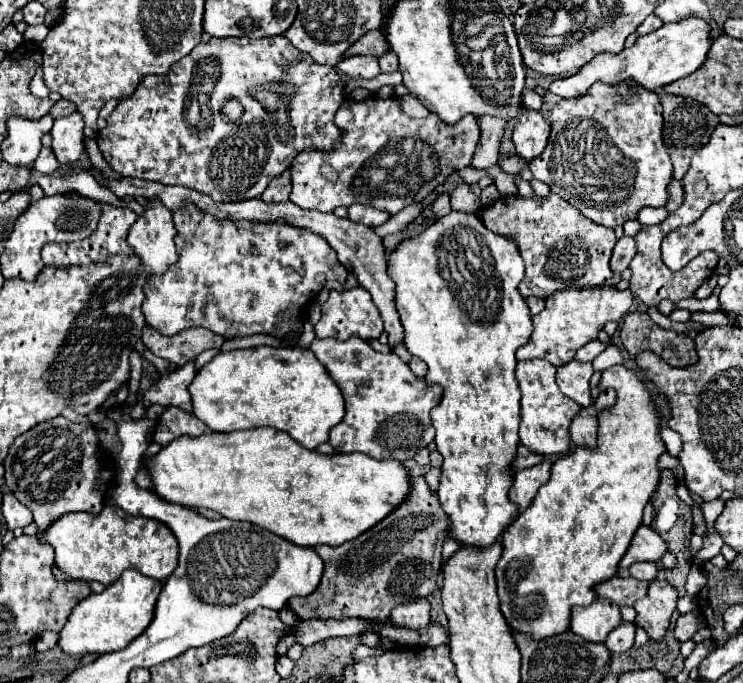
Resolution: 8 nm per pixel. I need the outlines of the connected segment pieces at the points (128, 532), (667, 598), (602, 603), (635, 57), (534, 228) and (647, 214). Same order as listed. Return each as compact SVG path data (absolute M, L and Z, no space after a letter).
M106 504L100 514L70 512L60 516L40 534L40 542L54 548L54 562L68 578L96 580L104 586L116 582L128 568L164 582L178 564L178 540L166 524L144 516L130 516L110 504Z
M654 580L648 586L648 594L634 604L638 628L644 628L652 642L660 642L670 626L670 616L676 610L676 588L666 580Z
M596 598L584 608L572 606L570 612L570 630L588 642L604 642L620 622L620 608L606 598Z
M686 18L680 22L670 22L670 24L664 24L662 28L654 30L650 34L640 36L632 48L624 48L618 54L610 54L610 52L596 54L574 76L556 78L550 86L550 92L558 94L562 98L576 98L576 96L584 96L594 82L620 84L626 80L632 82L632 86L630 86L632 92L638 86L654 92L666 84L672 84L684 76L690 76L692 72L696 72L704 64L706 52L710 46L712 46L710 26L704 20Z
M550 192L546 198L540 198L540 196L534 196L534 198L500 196L490 206L484 206L484 210L480 212L480 220L494 234L508 236L516 242L516 246L524 258L524 264L526 264L524 280L518 286L518 292L524 298L528 298L528 296L548 298L550 294L554 294L558 290L594 288L594 286L602 286L606 280L612 278L610 256L612 256L612 248L616 244L614 230L602 228L598 224L590 224L590 220L586 220L584 216L578 216L578 212L574 212L574 208L570 208L570 204L566 204L566 200L562 200L554 192Z
M644 208L642 214L638 214L638 222L644 226L652 226L664 222L666 216L668 216L666 208Z

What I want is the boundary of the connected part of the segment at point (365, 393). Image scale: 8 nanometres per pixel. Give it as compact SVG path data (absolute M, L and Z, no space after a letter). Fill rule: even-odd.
M350 336L350 340L314 340L310 350L326 366L346 400L344 420L332 428L330 444L338 452L362 452L376 460L410 460L418 448L434 440L430 410L442 400L442 388L426 384L410 372L394 352L380 354L368 342Z

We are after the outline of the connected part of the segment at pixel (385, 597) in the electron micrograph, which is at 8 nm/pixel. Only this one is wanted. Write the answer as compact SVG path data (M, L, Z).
M422 476L412 478L412 494L400 508L396 508L396 512L388 516L388 520L382 520L374 526L374 530L364 532L356 540L338 548L314 548L324 560L324 576L320 586L306 598L290 600L288 606L300 620L326 620L342 616L388 620L394 606L428 596L436 588L446 528L448 520L438 504L438 496L432 494Z

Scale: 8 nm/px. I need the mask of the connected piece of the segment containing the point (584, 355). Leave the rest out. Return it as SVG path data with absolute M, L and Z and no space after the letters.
M594 340L594 342L588 342L586 346L582 346L578 352L576 352L576 358L574 360L594 360L602 350L606 350L610 346L610 342L600 342L600 340Z

